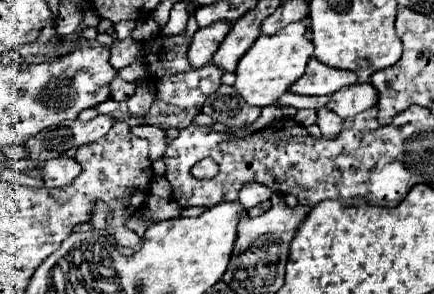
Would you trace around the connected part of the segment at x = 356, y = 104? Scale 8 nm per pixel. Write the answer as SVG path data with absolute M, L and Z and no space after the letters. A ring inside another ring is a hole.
M355 83L351 87L343 87L335 91L327 107L335 111L339 117L347 119L377 105L377 101L379 101L379 91L371 83Z

